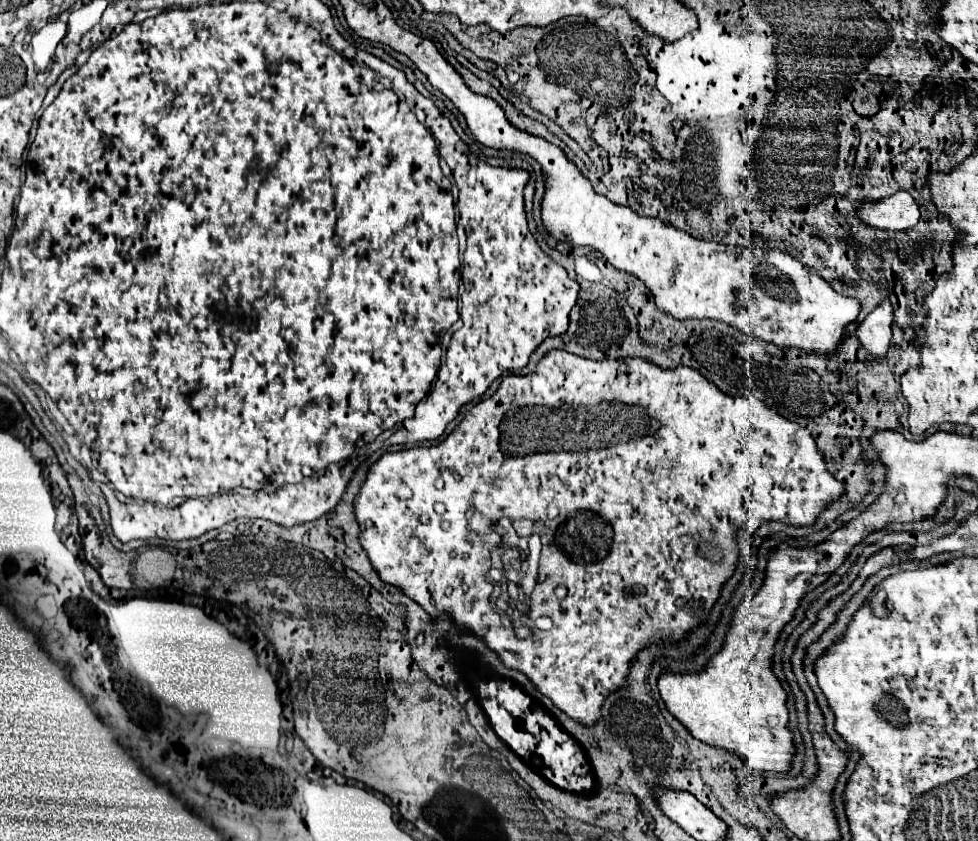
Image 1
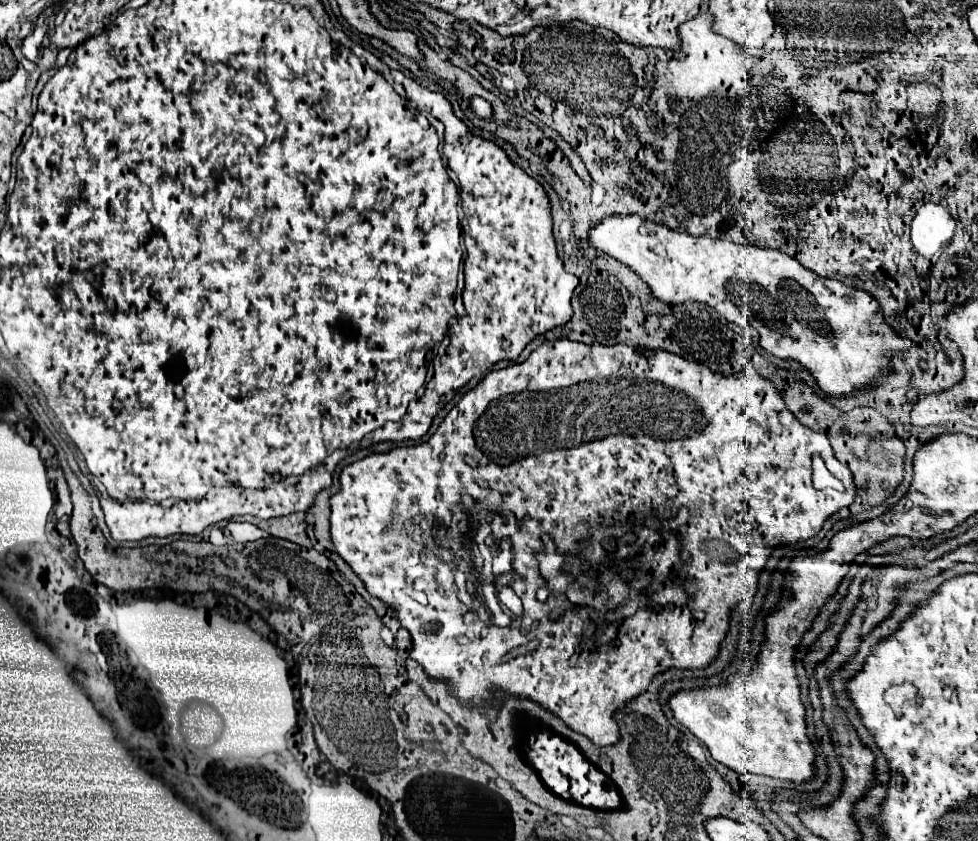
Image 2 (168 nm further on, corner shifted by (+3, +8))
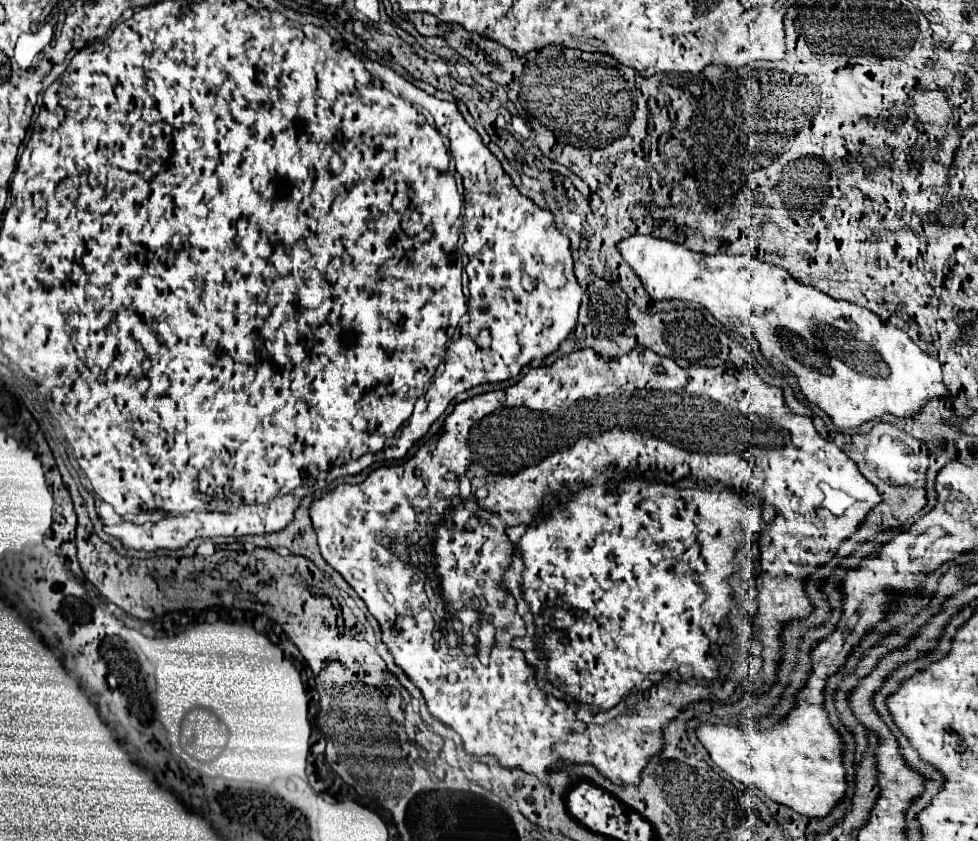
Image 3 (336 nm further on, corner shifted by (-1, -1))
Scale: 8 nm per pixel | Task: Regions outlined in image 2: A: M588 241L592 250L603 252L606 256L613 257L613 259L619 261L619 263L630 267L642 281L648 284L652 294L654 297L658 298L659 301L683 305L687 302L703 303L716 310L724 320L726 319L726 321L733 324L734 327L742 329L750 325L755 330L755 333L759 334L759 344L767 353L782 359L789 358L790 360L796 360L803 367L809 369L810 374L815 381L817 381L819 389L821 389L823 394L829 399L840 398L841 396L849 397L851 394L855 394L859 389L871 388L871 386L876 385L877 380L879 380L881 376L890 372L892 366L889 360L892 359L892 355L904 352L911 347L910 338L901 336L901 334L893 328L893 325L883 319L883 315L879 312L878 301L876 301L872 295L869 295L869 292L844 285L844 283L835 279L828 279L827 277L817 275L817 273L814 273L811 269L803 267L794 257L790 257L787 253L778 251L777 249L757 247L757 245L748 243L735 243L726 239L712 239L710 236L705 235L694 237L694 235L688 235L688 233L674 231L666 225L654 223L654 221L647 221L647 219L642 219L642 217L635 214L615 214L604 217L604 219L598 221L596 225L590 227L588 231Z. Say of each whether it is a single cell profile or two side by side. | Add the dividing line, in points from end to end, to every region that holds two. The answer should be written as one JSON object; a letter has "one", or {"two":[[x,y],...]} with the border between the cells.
{"A":"one"}

